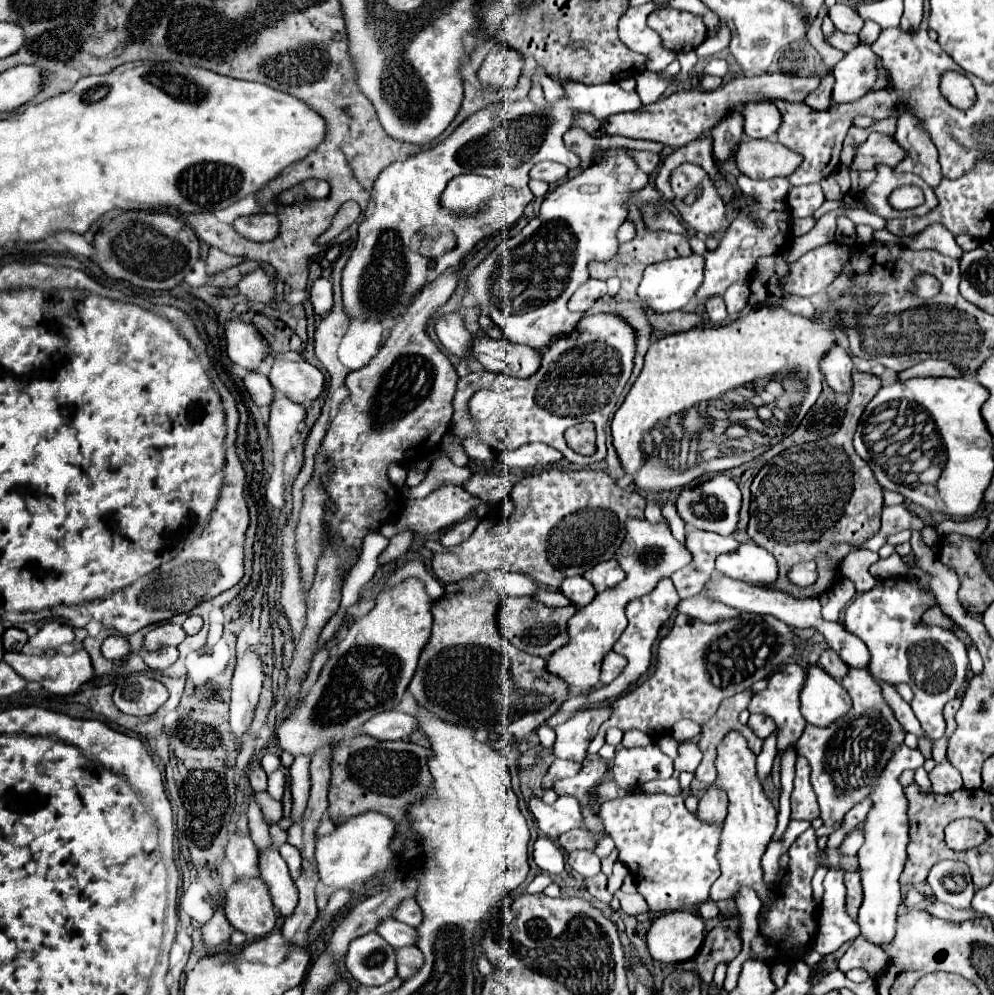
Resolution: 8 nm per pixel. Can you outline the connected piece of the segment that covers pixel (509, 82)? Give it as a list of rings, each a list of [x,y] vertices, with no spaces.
[[[497,44],[487,54],[481,70],[477,72],[477,78],[485,88],[511,90],[519,82],[521,68],[523,68],[523,58],[519,58],[519,52],[503,44]]]

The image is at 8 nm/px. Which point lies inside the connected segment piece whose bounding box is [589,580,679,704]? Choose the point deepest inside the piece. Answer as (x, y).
(646, 615)

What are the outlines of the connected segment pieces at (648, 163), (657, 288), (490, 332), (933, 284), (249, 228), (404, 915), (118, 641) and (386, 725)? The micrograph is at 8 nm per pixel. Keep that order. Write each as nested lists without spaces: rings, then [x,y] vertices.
[[[633,150],[633,156],[635,156],[635,160],[637,160],[637,164],[639,164],[639,168],[641,168],[643,172],[647,172],[647,174],[655,172],[655,168],[657,168],[657,164],[659,164],[659,156],[657,156],[657,154]]]
[[[691,254],[685,258],[673,258],[673,260],[647,266],[639,286],[639,300],[661,314],[681,310],[689,302],[689,298],[695,296],[697,288],[703,282],[703,264],[705,264],[705,258],[701,254]]]
[[[481,314],[479,324],[481,324],[481,330],[483,330],[487,336],[491,336],[491,338],[503,338],[503,330],[491,320],[491,316]]]
[[[919,276],[915,292],[919,298],[931,298],[935,292],[939,292],[939,282],[933,276]]]
[[[253,214],[253,216],[239,216],[233,220],[233,230],[247,240],[267,242],[277,236],[279,224],[277,216],[273,214]]]
[[[407,898],[397,906],[397,910],[393,912],[393,918],[399,922],[405,922],[409,926],[417,926],[417,924],[421,924],[423,914],[421,914],[421,908],[417,906],[417,902],[413,898]]]
[[[109,636],[103,642],[101,650],[103,650],[105,658],[109,658],[109,660],[121,660],[125,654],[129,654],[131,648],[129,648],[129,642],[127,642],[125,636]]]
[[[399,710],[379,712],[367,720],[361,730],[375,740],[401,740],[415,732],[415,718]]]

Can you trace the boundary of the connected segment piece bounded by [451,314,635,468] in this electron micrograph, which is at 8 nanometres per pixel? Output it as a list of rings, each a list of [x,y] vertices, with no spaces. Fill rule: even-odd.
[[[595,314],[595,316],[585,316],[585,318],[583,318],[575,328],[573,328],[573,332],[567,334],[567,338],[573,338],[573,340],[575,340],[575,346],[565,346],[565,336],[561,336],[559,340],[555,340],[553,344],[549,344],[549,348],[541,354],[541,366],[539,366],[539,370],[537,370],[535,374],[527,376],[527,378],[511,378],[511,376],[507,376],[507,374],[489,374],[489,372],[485,372],[485,370],[481,370],[481,372],[471,372],[471,374],[459,378],[459,382],[457,382],[457,394],[455,394],[455,400],[453,400],[453,410],[455,410],[455,412],[453,412],[453,422],[451,422],[451,424],[453,424],[453,432],[455,432],[455,436],[459,436],[459,438],[479,436],[481,442],[485,442],[489,448],[493,448],[493,450],[497,450],[497,452],[511,452],[511,450],[517,450],[519,446],[523,446],[523,444],[527,444],[527,442],[545,442],[545,444],[557,448],[559,452],[563,452],[563,456],[565,456],[569,462],[573,462],[577,468],[585,468],[585,466],[589,466],[589,464],[593,464],[593,462],[601,462],[601,460],[605,460],[605,456],[607,456],[607,446],[605,446],[605,424],[607,424],[607,416],[609,416],[611,412],[615,412],[617,398],[621,396],[621,392],[623,392],[623,388],[625,388],[625,384],[627,384],[627,380],[629,380],[629,376],[631,376],[631,370],[633,370],[633,356],[635,356],[635,330],[633,330],[629,324],[625,324],[619,316],[611,316],[611,314]],[[483,388],[487,388],[487,390],[491,392],[491,398],[493,398],[493,404],[495,404],[493,414],[496,414],[496,417],[498,417],[497,392],[499,392],[499,394],[507,394],[507,396],[511,398],[509,416],[503,418],[499,424],[495,424],[493,430],[486,430],[486,421],[483,423],[477,422],[477,420],[471,416],[471,412],[469,412],[469,398],[471,398],[477,390],[483,390]],[[587,420],[589,420],[589,422],[595,422],[597,436],[599,436],[599,440],[597,440],[597,452],[595,452],[593,456],[581,456],[581,454],[577,454],[575,450],[571,450],[571,448],[565,444],[565,438],[563,438],[563,434],[565,434],[565,430],[567,430],[569,426],[575,426],[575,424],[579,424],[579,422],[587,422]]]

